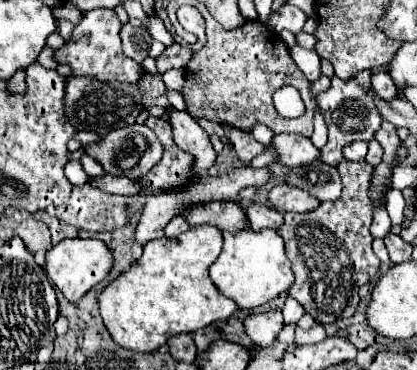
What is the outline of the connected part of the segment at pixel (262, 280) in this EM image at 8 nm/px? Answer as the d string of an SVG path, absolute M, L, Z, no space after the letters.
M244 228L242 232L224 232L224 248L218 256L218 260L210 266L210 278L216 284L216 288L232 298L238 308L258 308L278 296L280 292L286 292L292 282L292 264L284 250L284 240L276 230L262 230L254 232L252 228Z

